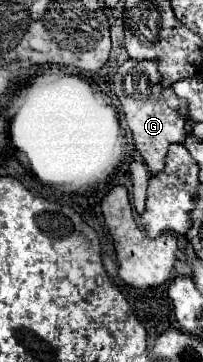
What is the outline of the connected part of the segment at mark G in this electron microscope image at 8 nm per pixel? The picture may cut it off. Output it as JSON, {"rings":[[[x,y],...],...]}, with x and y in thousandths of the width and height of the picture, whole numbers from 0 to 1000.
{"rings":[[[635,160],[616,177],[596,177],[576,188],[576,199],[557,210],[557,232],[567,232],[567,260],[596,282],[626,348],[655,365],[665,403],[695,420],[695,431],[714,436],[744,481],[773,481],[773,475],[793,475],[793,464],[813,453],[823,403],[862,398],[862,392],[911,392],[921,359],[911,359],[911,331],[882,320],[882,309],[862,309],[852,298],[833,298],[803,282],[793,232],[734,227],[744,204],[783,204],[773,171],[754,171],[754,166],[675,171],[675,166]]]}

